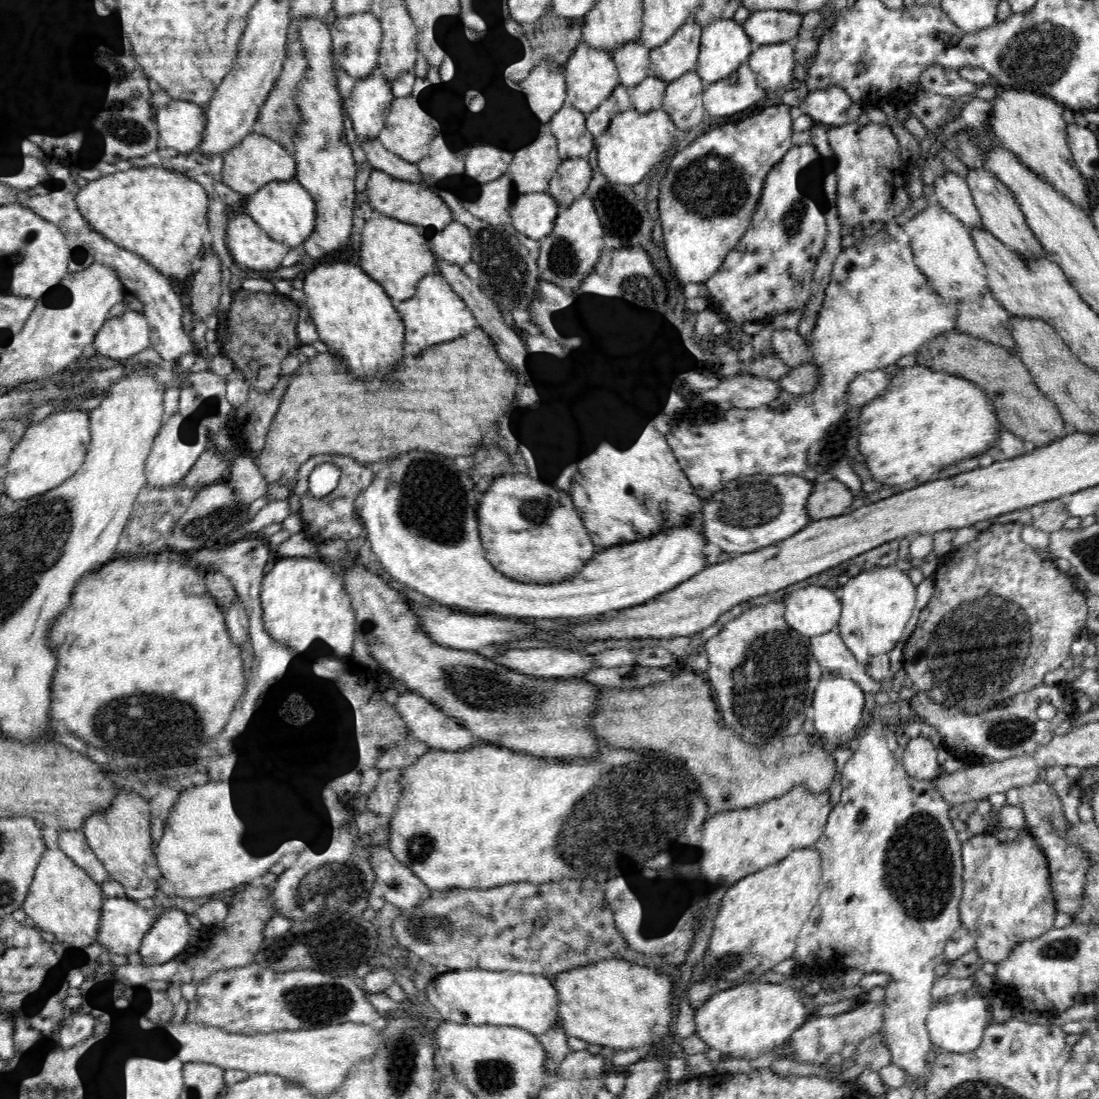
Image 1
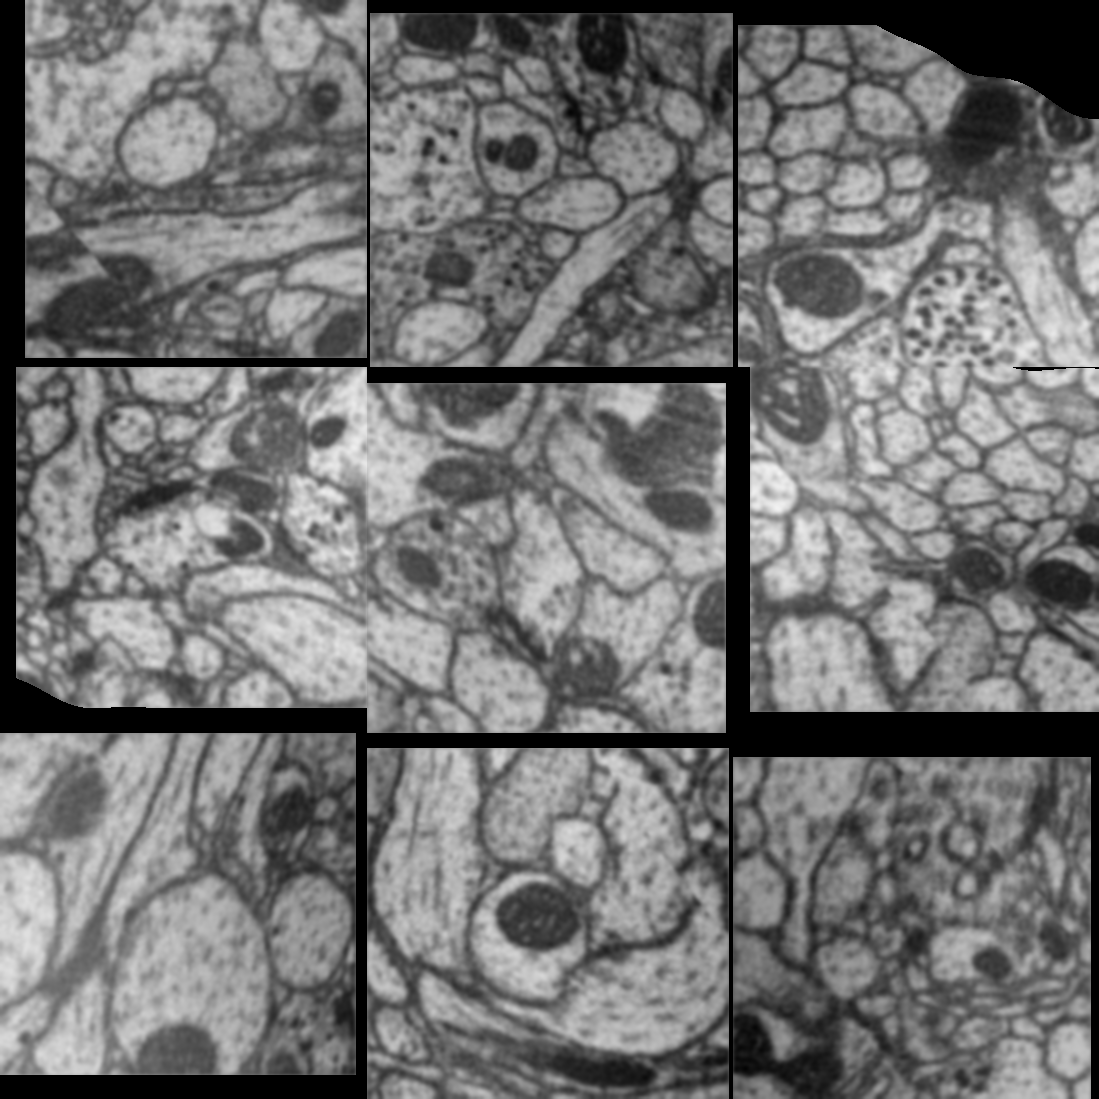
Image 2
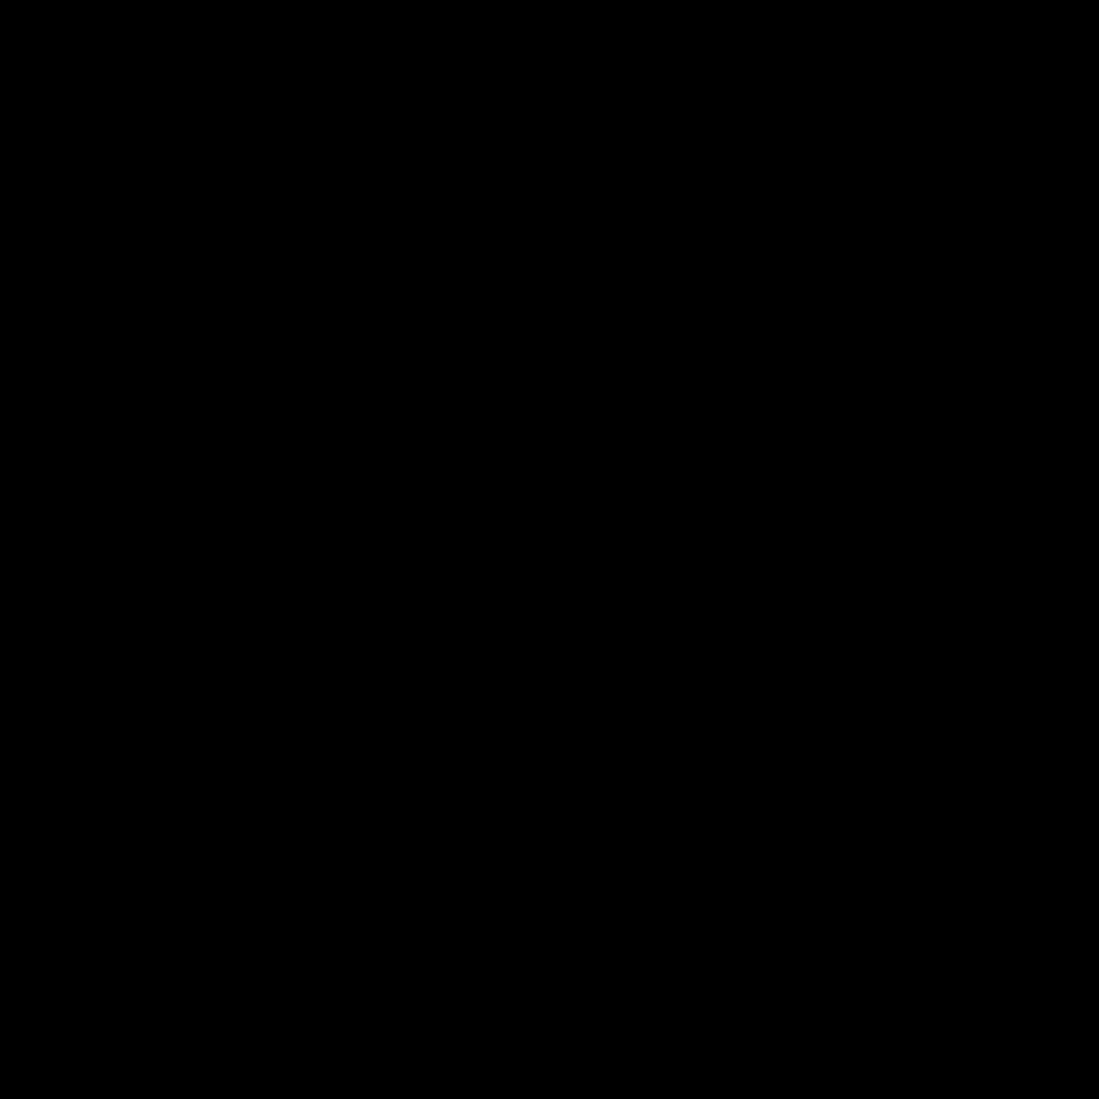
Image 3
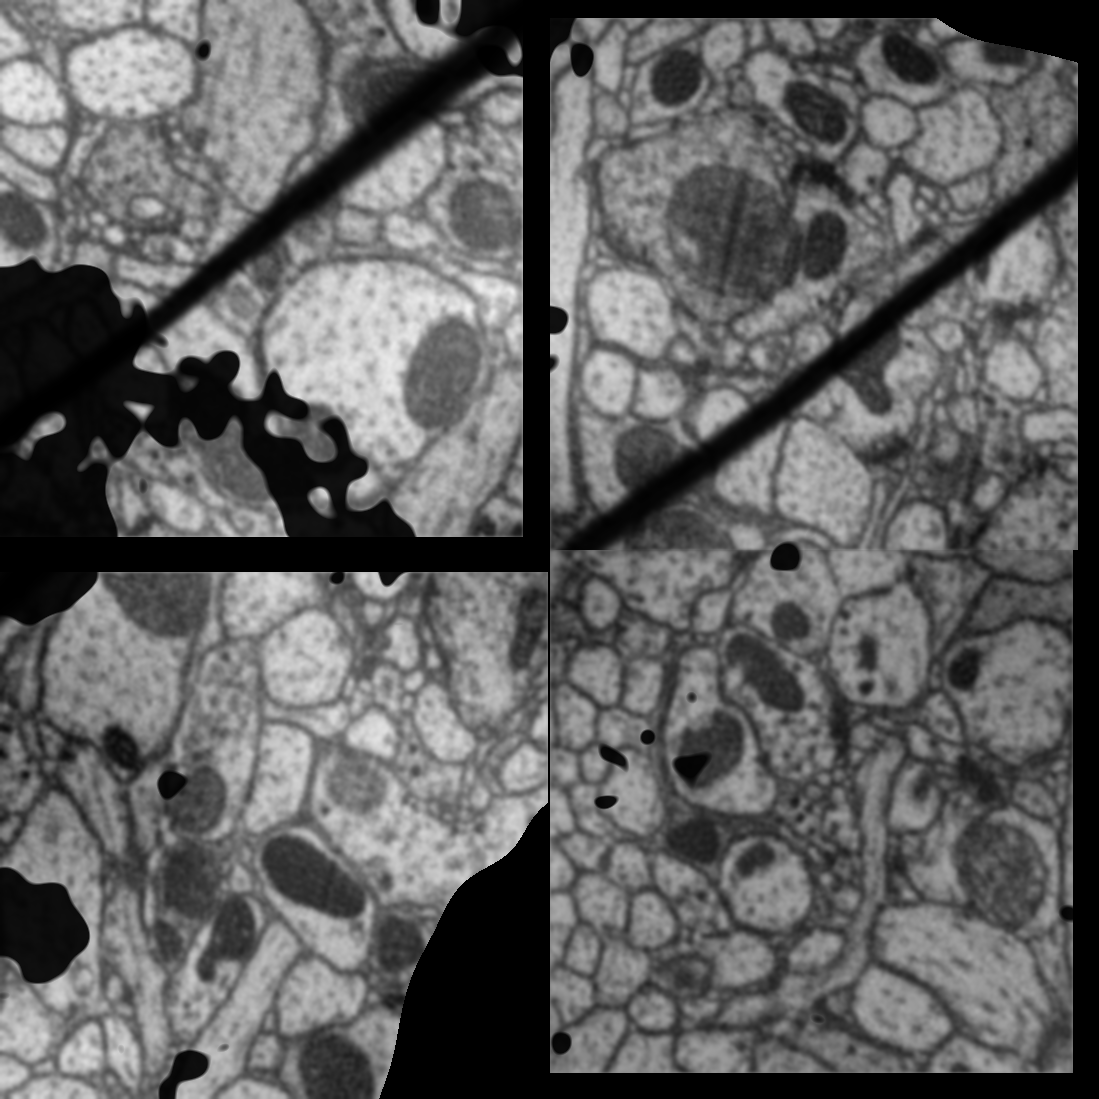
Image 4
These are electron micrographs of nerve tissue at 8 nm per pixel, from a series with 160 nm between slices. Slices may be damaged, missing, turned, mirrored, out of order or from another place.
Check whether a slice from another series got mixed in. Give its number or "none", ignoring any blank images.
none

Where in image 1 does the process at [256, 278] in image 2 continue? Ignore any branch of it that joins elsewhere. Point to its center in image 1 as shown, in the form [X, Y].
[1087, 503]

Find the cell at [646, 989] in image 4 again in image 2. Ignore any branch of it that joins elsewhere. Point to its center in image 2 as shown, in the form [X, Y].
[936, 545]

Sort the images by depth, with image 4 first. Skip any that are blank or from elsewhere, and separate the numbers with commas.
4, 1, 2

